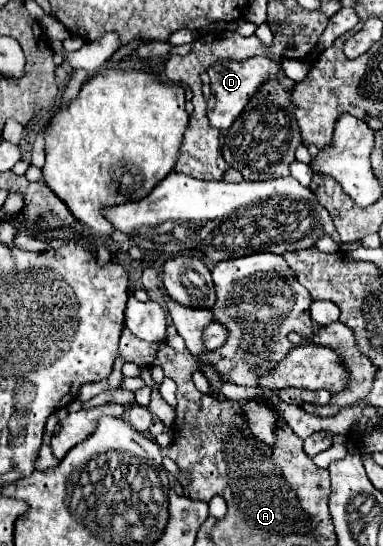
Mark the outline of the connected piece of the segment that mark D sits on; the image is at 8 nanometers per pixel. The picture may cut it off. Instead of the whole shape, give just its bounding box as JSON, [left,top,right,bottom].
[207,56,279,130]

